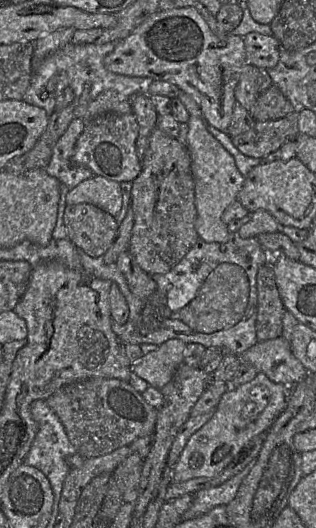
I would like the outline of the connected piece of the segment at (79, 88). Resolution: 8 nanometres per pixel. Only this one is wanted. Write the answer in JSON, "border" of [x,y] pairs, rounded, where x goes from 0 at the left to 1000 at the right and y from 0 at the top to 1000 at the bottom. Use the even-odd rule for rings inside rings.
{"border":[[[377,78],[342,80],[323,85],[304,83],[209,83],[180,97],[149,106],[127,125],[101,136],[95,161],[73,184],[73,191],[133,205],[152,222],[174,210],[177,186],[209,165],[222,165],[234,176],[231,208],[234,222],[256,225],[269,220],[278,197],[320,174],[354,170],[408,188],[427,176],[468,178],[468,169],[484,150],[465,146],[415,146],[380,142],[339,133],[329,125],[329,110],[351,100]],[[171,144],[184,144],[180,163],[171,174],[149,174],[146,161]]]}

